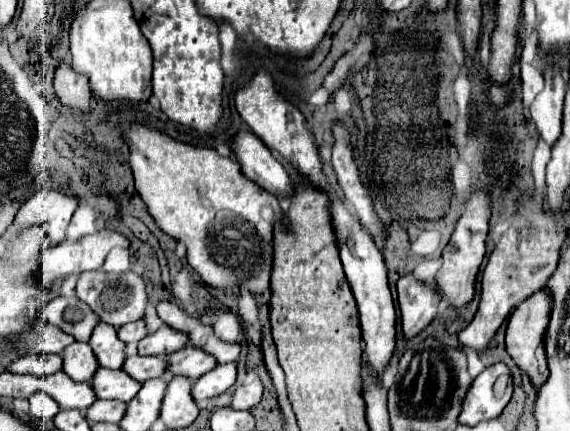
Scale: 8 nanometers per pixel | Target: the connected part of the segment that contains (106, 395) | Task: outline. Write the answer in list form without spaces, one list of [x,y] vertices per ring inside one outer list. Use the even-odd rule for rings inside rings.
[[[103,367],[97,369],[91,385],[99,399],[119,399],[125,403],[131,401],[141,389],[141,383],[131,379],[125,371],[113,371]]]

